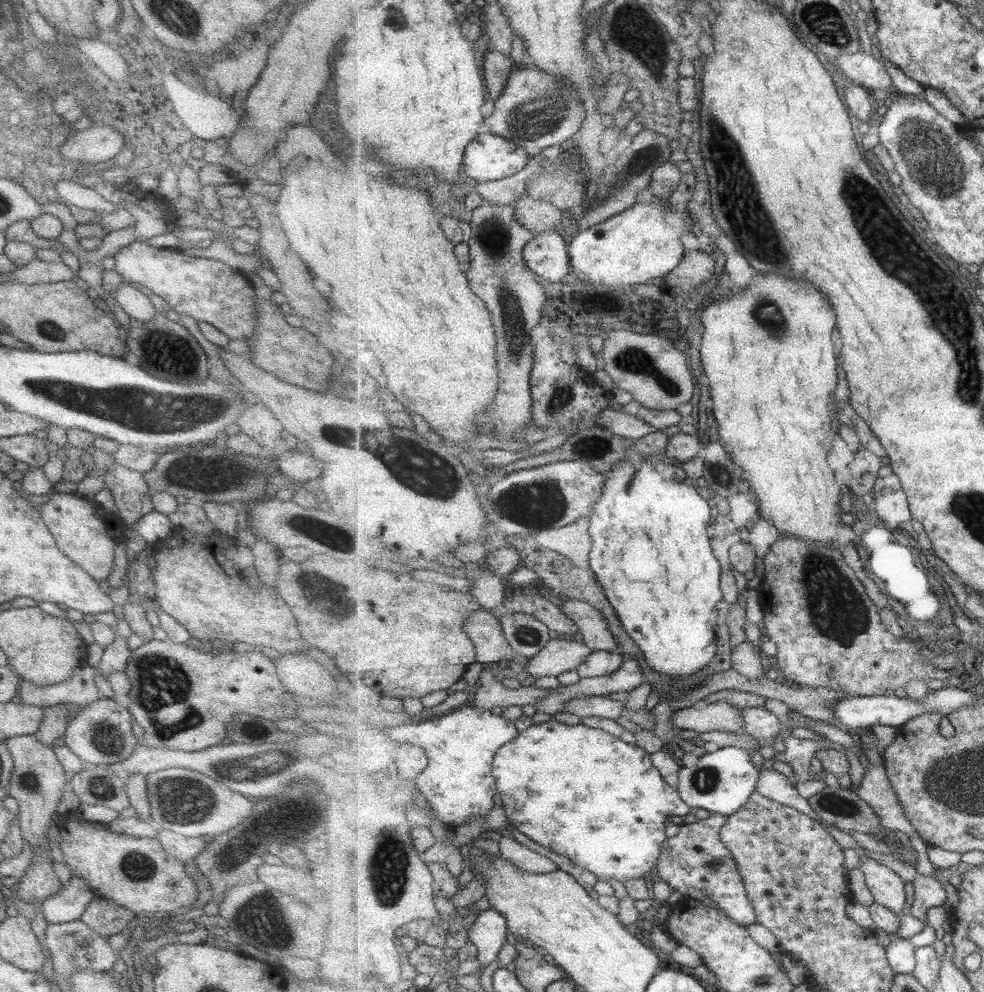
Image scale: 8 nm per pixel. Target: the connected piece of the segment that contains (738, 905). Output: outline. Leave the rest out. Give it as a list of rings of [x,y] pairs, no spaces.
[[[713,813],[707,819],[693,819],[689,824],[682,824],[678,834],[664,842],[656,870],[671,891],[687,897],[685,892],[689,888],[701,889],[729,918],[745,926],[757,923],[756,908],[753,908],[752,900],[749,900],[744,877],[737,869],[736,857],[721,838],[721,829],[727,821],[725,815]]]

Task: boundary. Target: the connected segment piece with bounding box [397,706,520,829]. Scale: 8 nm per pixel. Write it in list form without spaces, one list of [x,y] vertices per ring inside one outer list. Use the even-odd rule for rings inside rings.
[[[465,706],[454,713],[436,717],[435,719],[416,723],[403,720],[397,728],[397,739],[401,743],[411,743],[425,749],[429,757],[429,766],[415,780],[416,788],[425,796],[428,804],[443,823],[453,824],[458,829],[471,816],[484,818],[487,812],[495,806],[495,794],[498,793],[496,776],[493,774],[494,758],[507,743],[513,742],[520,732],[515,728],[514,721],[506,721],[501,715],[495,716],[490,711],[473,709]]]

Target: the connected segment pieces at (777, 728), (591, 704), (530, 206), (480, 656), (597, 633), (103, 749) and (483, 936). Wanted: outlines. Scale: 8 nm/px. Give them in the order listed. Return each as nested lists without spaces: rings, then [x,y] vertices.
[[[764,707],[743,709],[743,718],[745,733],[761,741],[773,740],[786,729],[781,724],[781,718]]]
[[[589,696],[584,699],[575,698],[565,705],[565,711],[579,717],[597,716],[615,721],[623,718],[624,703],[612,700],[608,696]]]
[[[527,193],[511,205],[516,208],[521,224],[525,224],[529,230],[535,230],[537,236],[557,229],[557,226],[563,222],[561,210],[555,210],[543,202],[533,200]]]
[[[483,608],[467,617],[465,633],[469,635],[471,641],[475,644],[476,659],[481,665],[485,662],[498,663],[505,657],[511,660],[517,655],[517,652],[509,645],[509,641],[503,636],[500,619],[491,616]]]
[[[563,599],[561,610],[579,626],[585,645],[596,651],[613,652],[618,649],[609,622],[595,607],[578,599]]]
[[[101,696],[91,705],[81,708],[77,717],[67,721],[63,738],[64,745],[81,760],[90,765],[112,765],[131,756],[135,748],[136,738],[131,733],[132,716],[123,706],[116,704],[114,699]]]
[[[498,910],[481,911],[468,931],[470,941],[478,950],[481,970],[499,958],[501,948],[507,941],[513,941],[508,930],[507,919]]]

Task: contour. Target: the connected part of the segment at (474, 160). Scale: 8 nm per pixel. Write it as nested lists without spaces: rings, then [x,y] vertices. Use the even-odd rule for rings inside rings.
[[[479,133],[465,150],[464,172],[478,184],[504,179],[523,170],[530,157],[531,152],[507,138]]]

